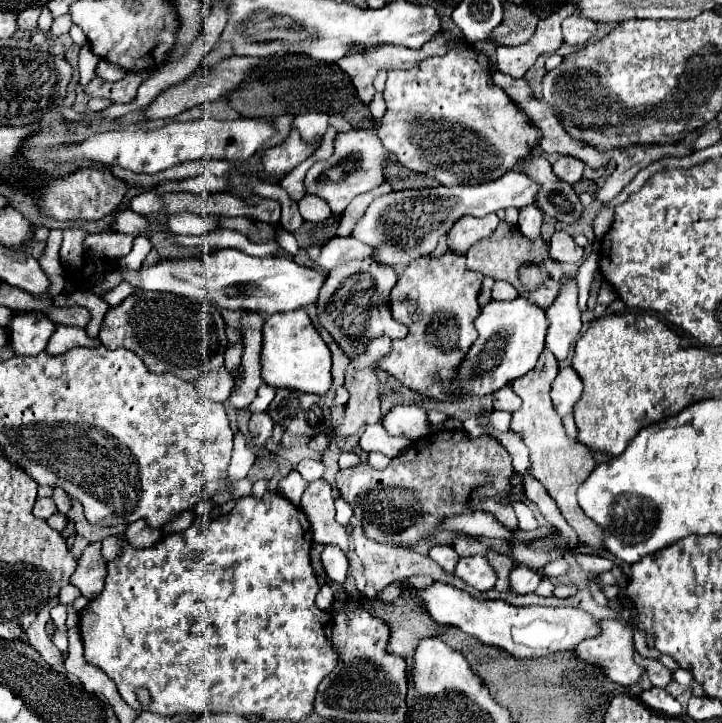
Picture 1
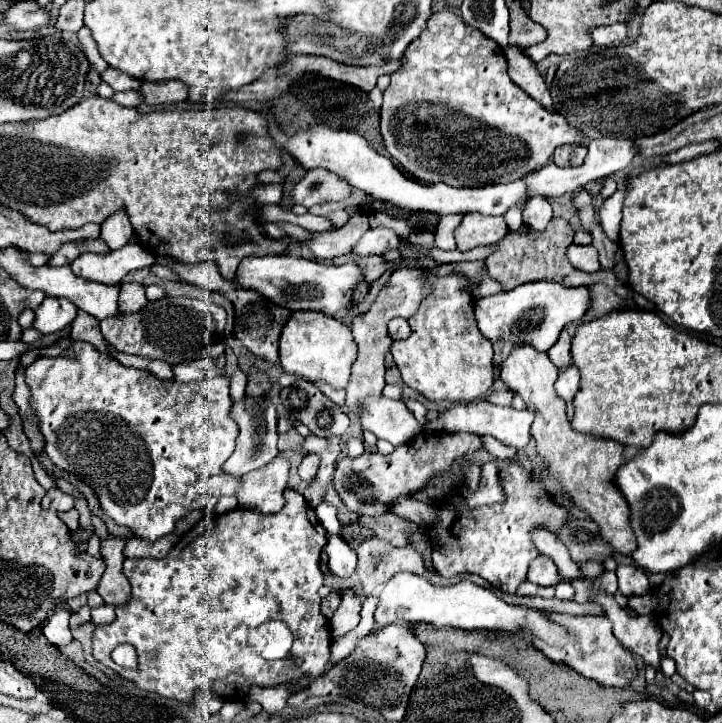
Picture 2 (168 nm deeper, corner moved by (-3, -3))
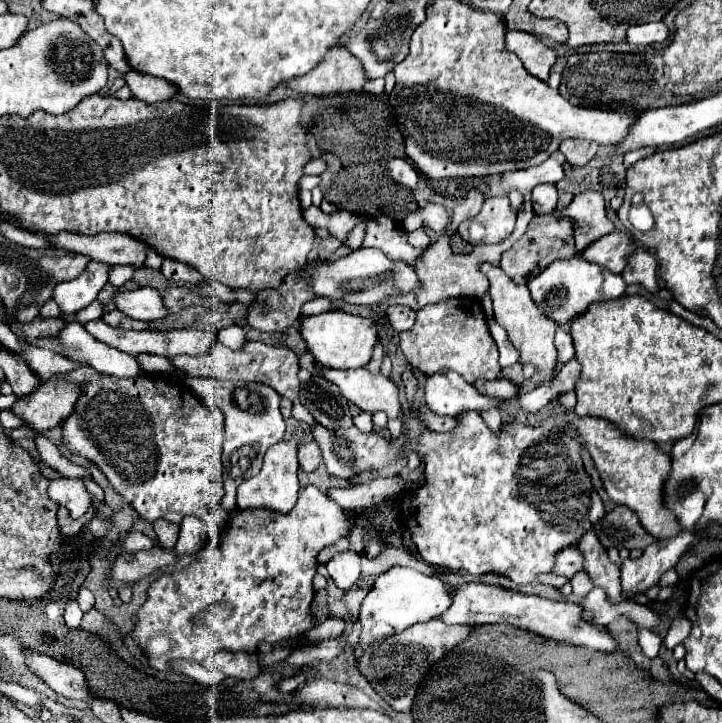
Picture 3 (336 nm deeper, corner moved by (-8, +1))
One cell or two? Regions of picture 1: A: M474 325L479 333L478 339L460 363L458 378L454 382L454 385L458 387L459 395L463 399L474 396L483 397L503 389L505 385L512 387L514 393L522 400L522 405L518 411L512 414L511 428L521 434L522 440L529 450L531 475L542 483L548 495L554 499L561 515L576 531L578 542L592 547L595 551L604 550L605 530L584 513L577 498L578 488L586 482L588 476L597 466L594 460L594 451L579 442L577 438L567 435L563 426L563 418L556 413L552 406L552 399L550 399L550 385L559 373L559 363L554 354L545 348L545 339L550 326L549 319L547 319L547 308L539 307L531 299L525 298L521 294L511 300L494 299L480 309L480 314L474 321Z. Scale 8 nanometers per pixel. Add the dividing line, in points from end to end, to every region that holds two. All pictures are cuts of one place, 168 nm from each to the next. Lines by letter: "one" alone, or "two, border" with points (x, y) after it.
A: two, border (545, 348), (535, 362), (535, 365), (521, 376), (514, 378), (509, 384)

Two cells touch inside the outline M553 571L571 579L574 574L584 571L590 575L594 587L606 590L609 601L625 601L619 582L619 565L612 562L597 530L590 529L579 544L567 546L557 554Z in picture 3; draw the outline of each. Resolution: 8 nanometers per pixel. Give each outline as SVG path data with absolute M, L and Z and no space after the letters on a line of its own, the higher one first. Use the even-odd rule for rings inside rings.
M590 529L579 541L578 548L585 555L586 574L590 575L594 587L602 587L606 590L609 601L625 601L621 593L619 582L619 565L612 562L597 530Z
M567 546L557 554L557 561L553 571L565 578L571 579L574 574L585 569L585 555L576 546Z

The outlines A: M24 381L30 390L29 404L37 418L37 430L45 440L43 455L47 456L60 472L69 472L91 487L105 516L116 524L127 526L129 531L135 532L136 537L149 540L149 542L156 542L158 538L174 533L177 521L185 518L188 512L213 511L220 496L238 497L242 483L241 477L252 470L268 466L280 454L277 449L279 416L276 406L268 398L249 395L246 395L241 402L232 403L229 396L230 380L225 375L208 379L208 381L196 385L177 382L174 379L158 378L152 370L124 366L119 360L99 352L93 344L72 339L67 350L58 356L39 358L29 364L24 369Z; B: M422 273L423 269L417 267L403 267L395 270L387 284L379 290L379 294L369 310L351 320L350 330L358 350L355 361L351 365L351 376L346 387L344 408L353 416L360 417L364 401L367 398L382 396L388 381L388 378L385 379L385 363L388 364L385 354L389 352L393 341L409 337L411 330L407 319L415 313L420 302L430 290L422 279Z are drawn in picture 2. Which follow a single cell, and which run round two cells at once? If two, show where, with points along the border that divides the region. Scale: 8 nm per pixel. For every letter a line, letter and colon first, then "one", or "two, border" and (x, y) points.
A: two, border (232, 403), (230, 416), (238, 431), (223, 469), (240, 477)
B: two, border (406, 319), (394, 318), (387, 323), (388, 334), (394, 340)

